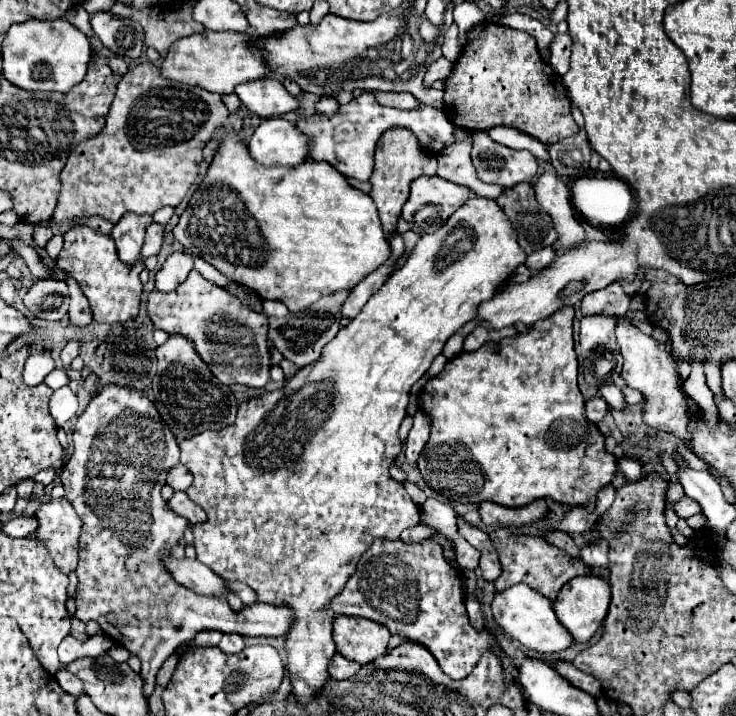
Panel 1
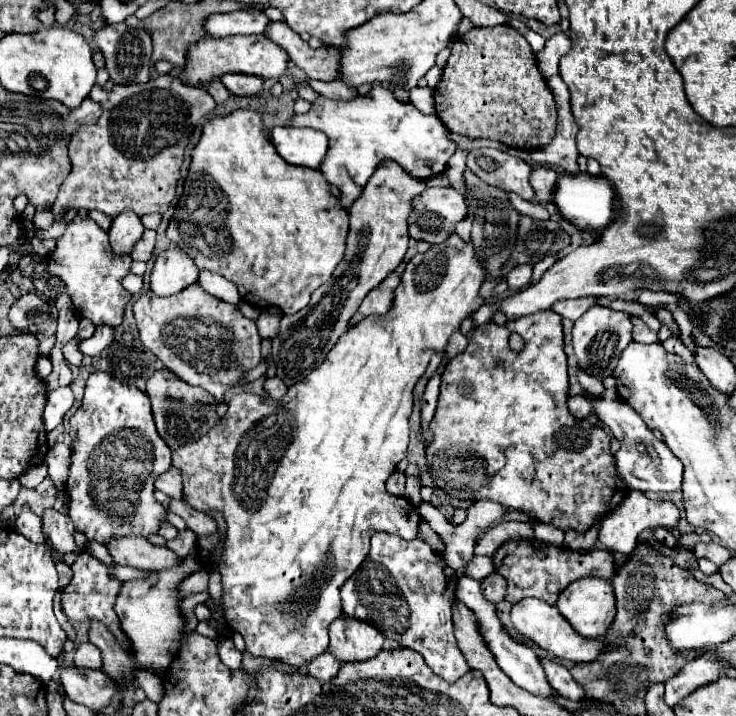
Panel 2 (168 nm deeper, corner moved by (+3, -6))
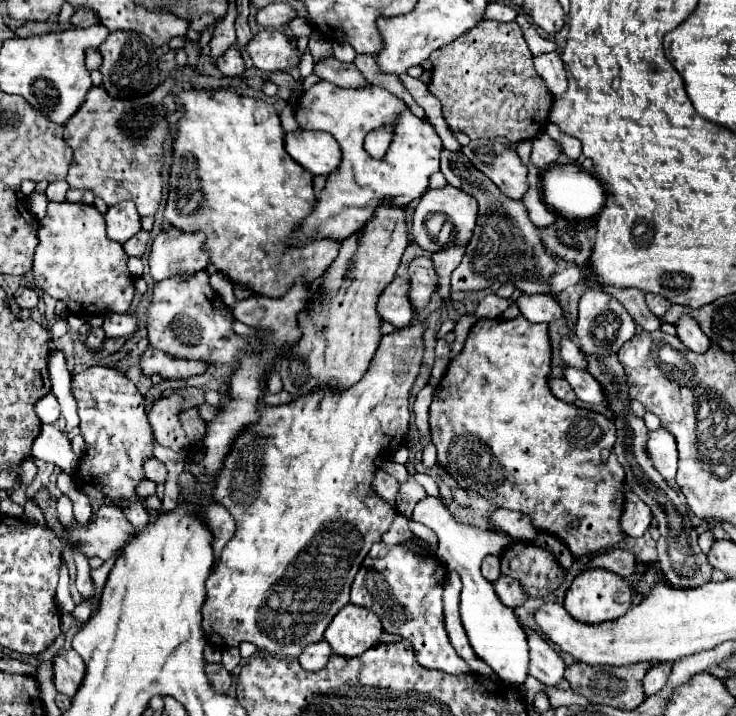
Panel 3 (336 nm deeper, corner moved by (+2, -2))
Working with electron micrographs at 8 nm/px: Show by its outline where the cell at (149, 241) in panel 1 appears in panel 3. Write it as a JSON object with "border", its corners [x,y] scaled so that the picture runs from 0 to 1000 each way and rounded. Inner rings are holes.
{"border":[[[192,320],[186,328],[181,328],[181,331],[167,342],[170,353],[173,353],[173,356],[183,356],[183,359],[194,359],[194,353],[197,353],[197,348],[200,348],[200,339],[202,339],[202,331],[205,331],[205,325],[197,323],[197,320]]]}

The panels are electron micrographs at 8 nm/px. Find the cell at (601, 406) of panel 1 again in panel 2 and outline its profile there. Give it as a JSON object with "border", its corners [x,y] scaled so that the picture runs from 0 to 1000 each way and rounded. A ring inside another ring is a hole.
{"border":[[[774,552],[769,563],[772,563],[772,574],[785,585],[793,585],[793,582],[799,582],[804,577],[802,563],[799,563],[799,557],[793,552],[783,552],[783,554]]]}

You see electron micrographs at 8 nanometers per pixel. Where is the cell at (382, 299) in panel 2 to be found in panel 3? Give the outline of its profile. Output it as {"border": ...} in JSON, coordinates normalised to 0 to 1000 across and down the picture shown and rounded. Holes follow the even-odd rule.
{"border":[[[537,387],[512,420],[512,437],[537,457],[550,457],[561,446],[561,432],[553,406],[556,395],[548,387]]]}

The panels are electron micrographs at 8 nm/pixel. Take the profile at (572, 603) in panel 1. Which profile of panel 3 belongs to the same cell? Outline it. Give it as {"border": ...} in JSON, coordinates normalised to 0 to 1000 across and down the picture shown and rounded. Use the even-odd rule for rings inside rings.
{"border":[[[798,795],[779,809],[776,820],[770,823],[765,845],[779,865],[784,865],[789,870],[811,873],[811,870],[833,867],[836,862],[844,862],[846,856],[852,856],[857,842],[860,842],[860,823],[849,809],[844,809],[836,800],[827,800],[822,795]]]}

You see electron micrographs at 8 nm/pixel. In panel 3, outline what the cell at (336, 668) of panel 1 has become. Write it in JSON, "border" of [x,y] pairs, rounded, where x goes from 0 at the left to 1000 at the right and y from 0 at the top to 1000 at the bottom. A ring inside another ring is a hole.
{"border":[[[433,895],[428,901],[420,901],[412,915],[406,918],[406,926],[412,929],[412,934],[417,937],[433,937],[444,929],[450,918],[450,904],[444,901],[444,895]]]}

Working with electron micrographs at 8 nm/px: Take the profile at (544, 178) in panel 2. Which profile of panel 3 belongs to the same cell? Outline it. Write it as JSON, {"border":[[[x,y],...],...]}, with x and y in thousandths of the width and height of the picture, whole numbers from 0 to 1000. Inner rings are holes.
{"border":[[[735,186],[732,191],[724,194],[724,211],[721,211],[721,222],[719,228],[724,233],[730,233],[732,242],[738,242],[740,236],[746,236],[746,230],[751,230],[762,216],[762,205],[743,191],[743,186]]]}

